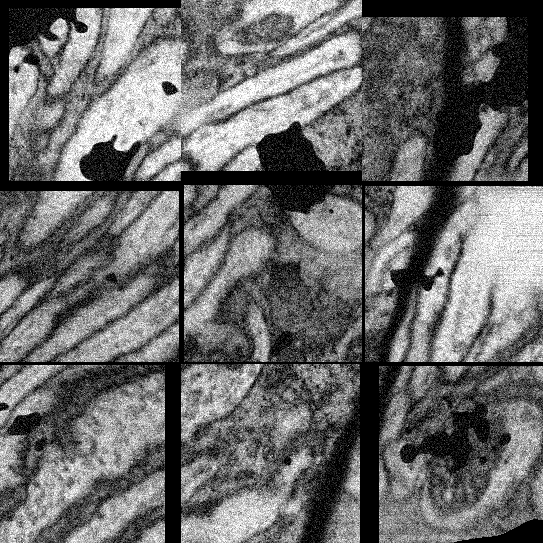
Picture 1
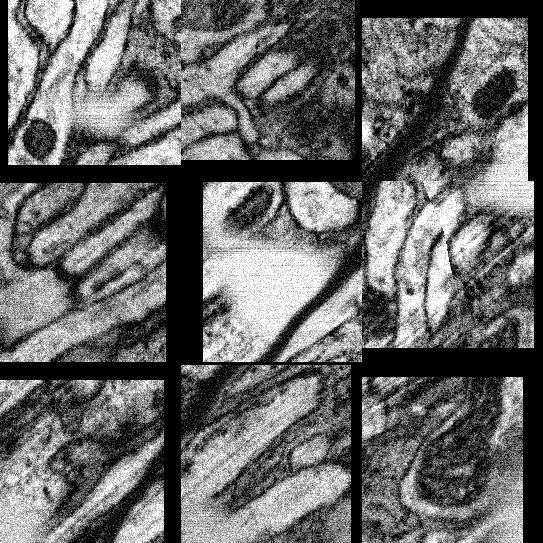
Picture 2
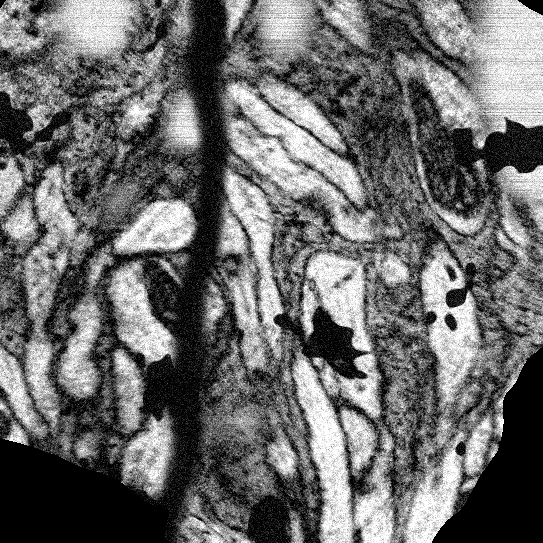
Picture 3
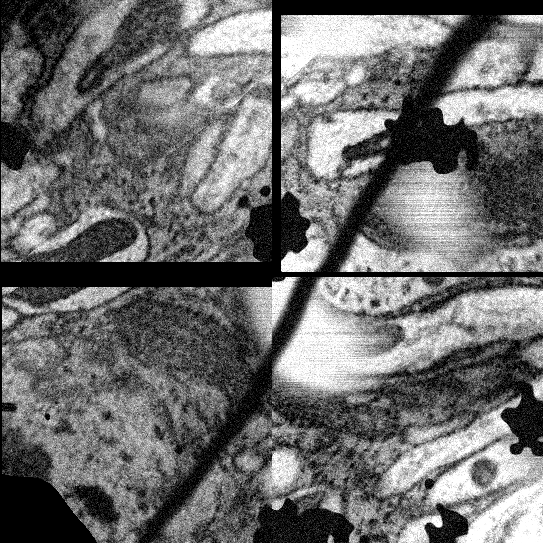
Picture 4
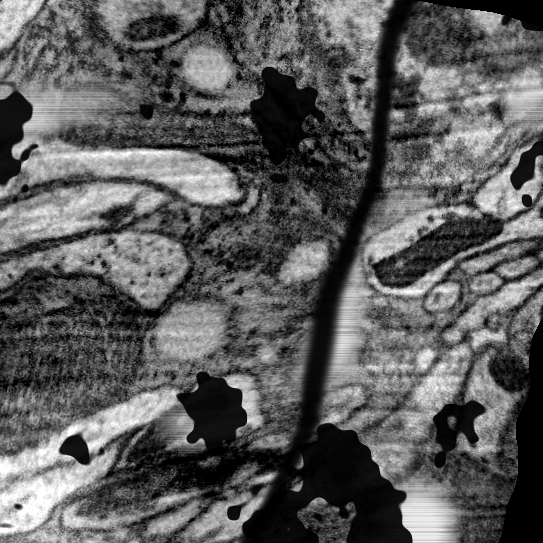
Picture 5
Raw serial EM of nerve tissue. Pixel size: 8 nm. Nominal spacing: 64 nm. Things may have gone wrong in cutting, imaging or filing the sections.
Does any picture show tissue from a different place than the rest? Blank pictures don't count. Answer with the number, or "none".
none

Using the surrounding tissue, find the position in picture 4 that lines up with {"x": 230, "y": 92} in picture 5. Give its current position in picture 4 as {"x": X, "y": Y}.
{"x": 265, "y": 454}

